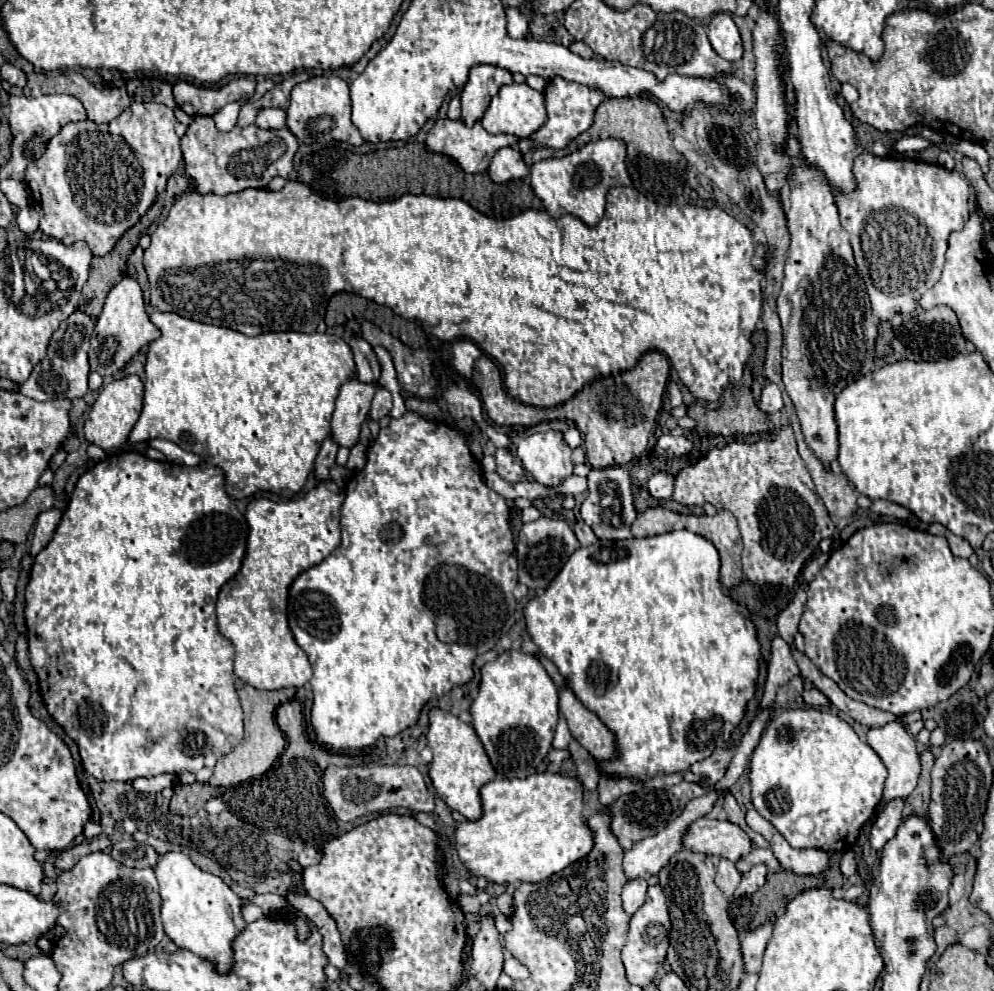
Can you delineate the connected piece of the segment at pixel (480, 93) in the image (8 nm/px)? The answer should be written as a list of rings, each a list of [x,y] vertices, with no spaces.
[[[477,65],[469,71],[469,81],[461,93],[461,121],[473,127],[475,121],[487,111],[491,97],[499,93],[503,85],[511,85],[513,75],[495,65]]]

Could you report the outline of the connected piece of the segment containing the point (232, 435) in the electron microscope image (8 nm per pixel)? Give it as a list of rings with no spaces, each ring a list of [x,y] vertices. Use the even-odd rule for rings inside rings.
[[[153,311],[151,321],[159,327],[161,337],[149,345],[145,403],[127,441],[133,445],[161,437],[197,453],[203,461],[223,471],[225,491],[233,499],[251,497],[257,491],[269,491],[279,497],[299,493],[313,471],[321,443],[331,431],[329,421],[339,389],[355,375],[351,347],[341,337],[327,333],[287,331],[249,337],[165,311]]]

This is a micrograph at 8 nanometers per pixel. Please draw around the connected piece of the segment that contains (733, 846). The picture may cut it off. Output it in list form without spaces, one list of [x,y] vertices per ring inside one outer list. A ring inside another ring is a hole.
[[[701,817],[689,827],[683,839],[683,847],[697,853],[719,855],[731,861],[739,861],[751,853],[753,841],[739,825],[731,821]]]

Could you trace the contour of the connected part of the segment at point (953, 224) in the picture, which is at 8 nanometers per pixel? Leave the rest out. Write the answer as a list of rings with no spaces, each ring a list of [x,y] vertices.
[[[859,153],[855,157],[853,175],[857,187],[849,193],[837,193],[837,189],[833,189],[833,195],[839,207],[841,225],[851,235],[855,261],[867,285],[873,315],[879,321],[889,321],[895,313],[905,315],[915,311],[925,287],[933,287],[941,277],[947,239],[953,231],[961,231],[969,219],[967,181],[955,169],[949,171],[941,165],[911,159],[885,159],[873,153]]]

